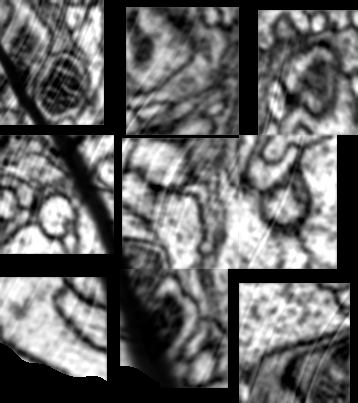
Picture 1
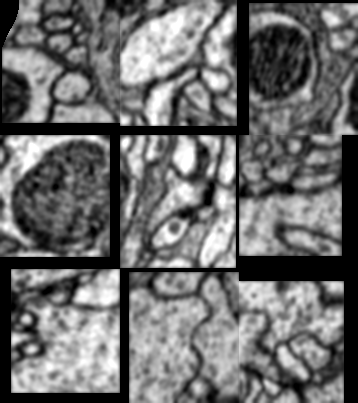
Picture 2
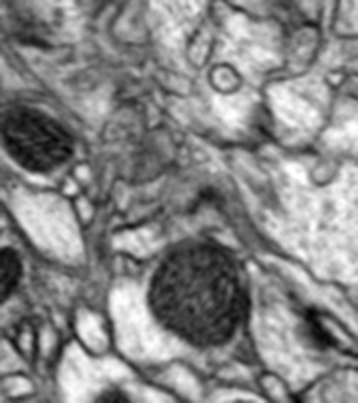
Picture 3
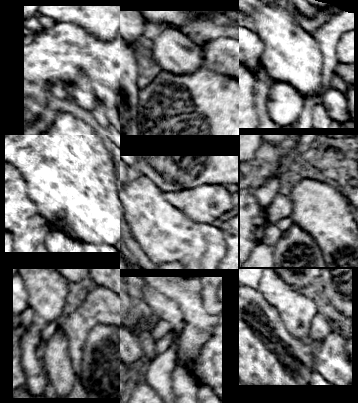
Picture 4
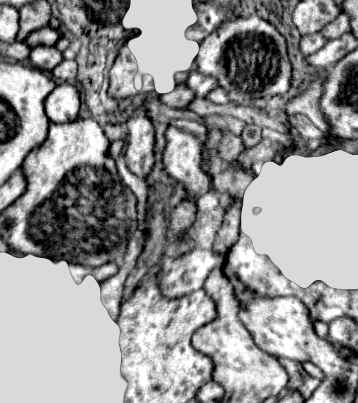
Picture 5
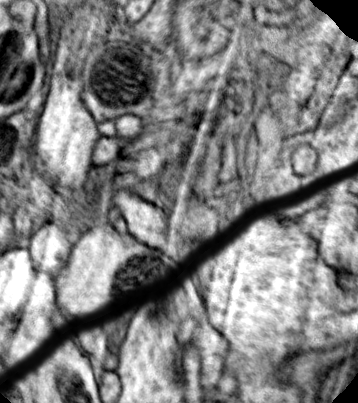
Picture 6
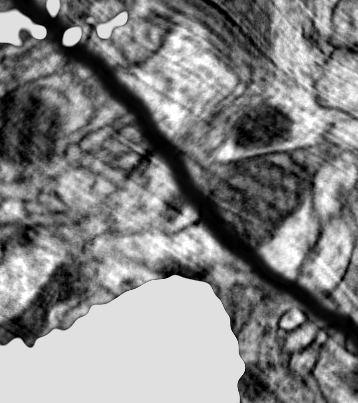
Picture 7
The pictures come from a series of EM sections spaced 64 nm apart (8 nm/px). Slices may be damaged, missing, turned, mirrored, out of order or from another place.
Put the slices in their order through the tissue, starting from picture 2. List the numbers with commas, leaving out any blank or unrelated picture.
2, 5, 3, 6, 1, 4, 7

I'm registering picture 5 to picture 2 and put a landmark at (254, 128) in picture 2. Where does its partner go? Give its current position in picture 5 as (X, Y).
(237, 113)

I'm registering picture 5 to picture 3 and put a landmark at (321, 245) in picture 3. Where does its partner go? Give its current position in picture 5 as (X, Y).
(130, 348)

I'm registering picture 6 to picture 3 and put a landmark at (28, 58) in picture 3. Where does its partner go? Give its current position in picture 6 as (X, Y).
(192, 2)

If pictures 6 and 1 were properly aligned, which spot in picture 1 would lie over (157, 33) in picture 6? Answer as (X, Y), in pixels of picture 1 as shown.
(93, 40)

